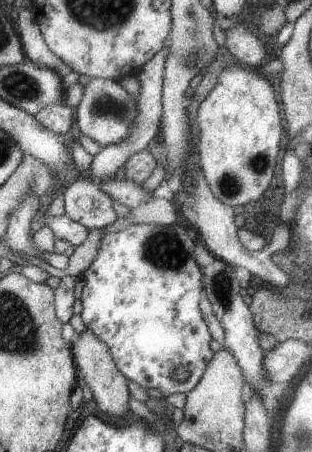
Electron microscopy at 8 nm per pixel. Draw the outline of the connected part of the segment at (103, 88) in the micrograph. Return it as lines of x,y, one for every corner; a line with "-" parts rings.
90,78
83,86
83,95
75,109
75,125
82,135
91,138
101,147
119,142
126,135
136,115
134,99
115,80

